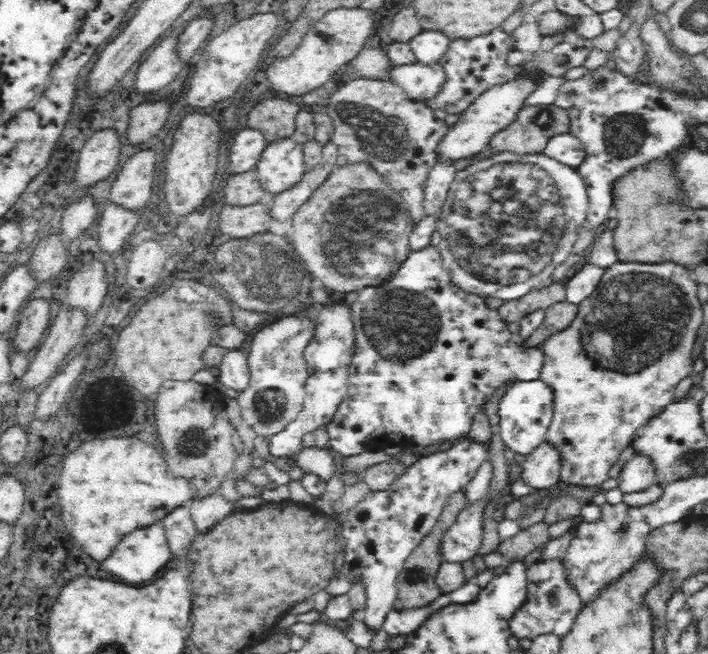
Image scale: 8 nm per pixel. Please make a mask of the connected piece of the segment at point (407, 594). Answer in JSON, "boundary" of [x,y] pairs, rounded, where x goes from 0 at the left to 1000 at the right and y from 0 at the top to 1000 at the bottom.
{"boundary":[[[651,752],[638,758],[637,765],[631,768],[630,780],[621,789],[619,800],[582,839],[579,850],[572,856],[568,872],[562,876],[562,884],[559,884],[558,896],[562,925],[558,933],[566,934],[571,927],[602,925],[626,910],[616,894],[614,881],[621,861],[627,858],[627,817],[645,798],[645,791],[657,775],[658,768]]]}

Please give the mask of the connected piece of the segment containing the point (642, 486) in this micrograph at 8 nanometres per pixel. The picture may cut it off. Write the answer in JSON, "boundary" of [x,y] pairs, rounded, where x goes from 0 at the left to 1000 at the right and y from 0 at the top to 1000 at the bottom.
{"boundary":[[[900,691],[881,711],[871,732],[874,746],[881,754],[912,749],[912,746],[924,742],[924,731],[928,728],[928,723],[924,703],[907,691]]]}

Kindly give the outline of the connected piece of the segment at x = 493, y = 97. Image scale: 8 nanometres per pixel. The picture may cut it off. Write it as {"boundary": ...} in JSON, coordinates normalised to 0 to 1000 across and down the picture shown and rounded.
{"boundary":[[[722,122],[715,128],[698,131],[682,141],[672,153],[647,176],[647,187],[631,196],[630,205],[619,216],[614,237],[620,248],[638,248],[672,240],[679,226],[691,220],[692,209],[712,197],[729,180],[730,168],[737,162],[740,148],[753,136],[760,122]]]}

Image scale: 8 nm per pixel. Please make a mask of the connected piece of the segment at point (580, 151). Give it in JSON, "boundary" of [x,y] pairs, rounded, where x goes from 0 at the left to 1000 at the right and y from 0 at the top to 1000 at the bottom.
{"boundary":[[[805,199],[781,205],[773,216],[767,234],[794,251],[814,257],[826,237],[822,216]]]}

